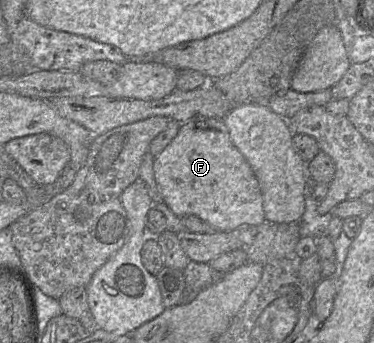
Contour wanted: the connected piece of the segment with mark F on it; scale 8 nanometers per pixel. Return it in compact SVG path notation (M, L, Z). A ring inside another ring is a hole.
M193 118L181 123L175 138L155 157L153 169L163 202L180 218L195 215L217 232L228 232L266 221L259 182L245 157L232 143L228 130L223 132L214 125Z

